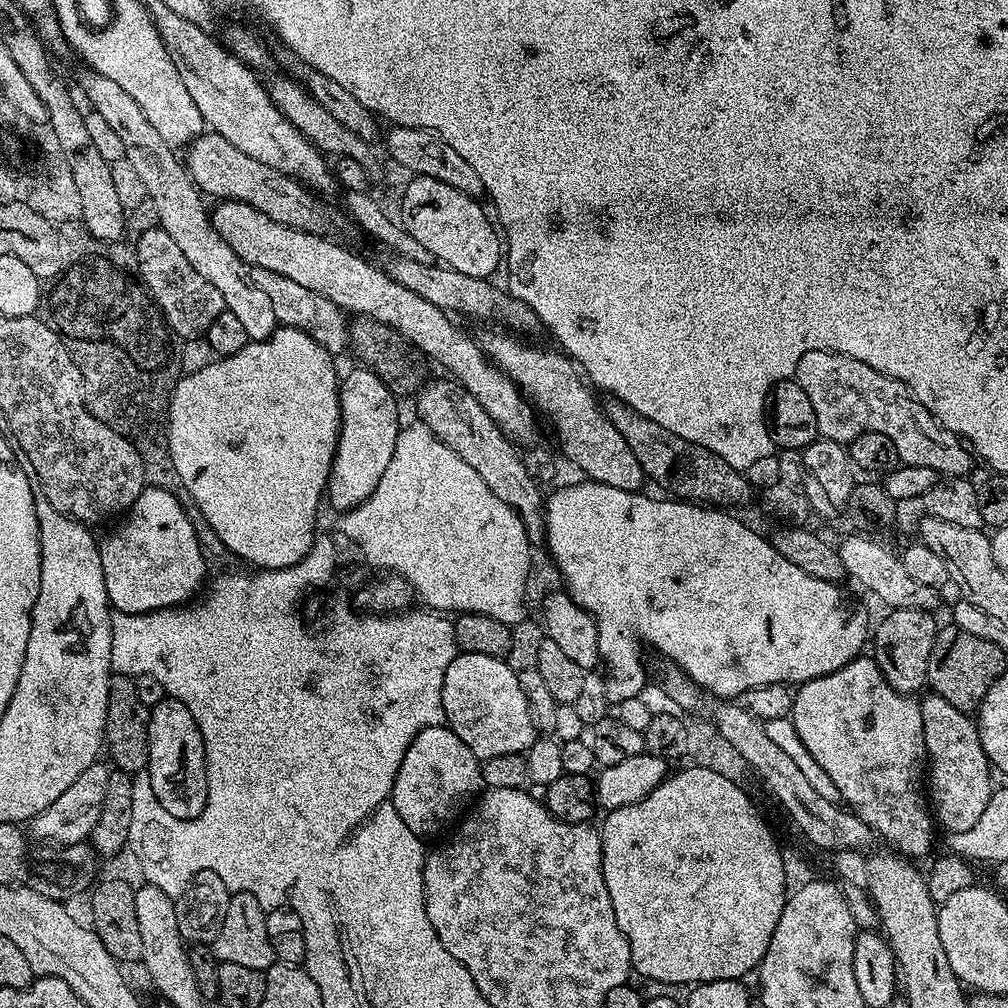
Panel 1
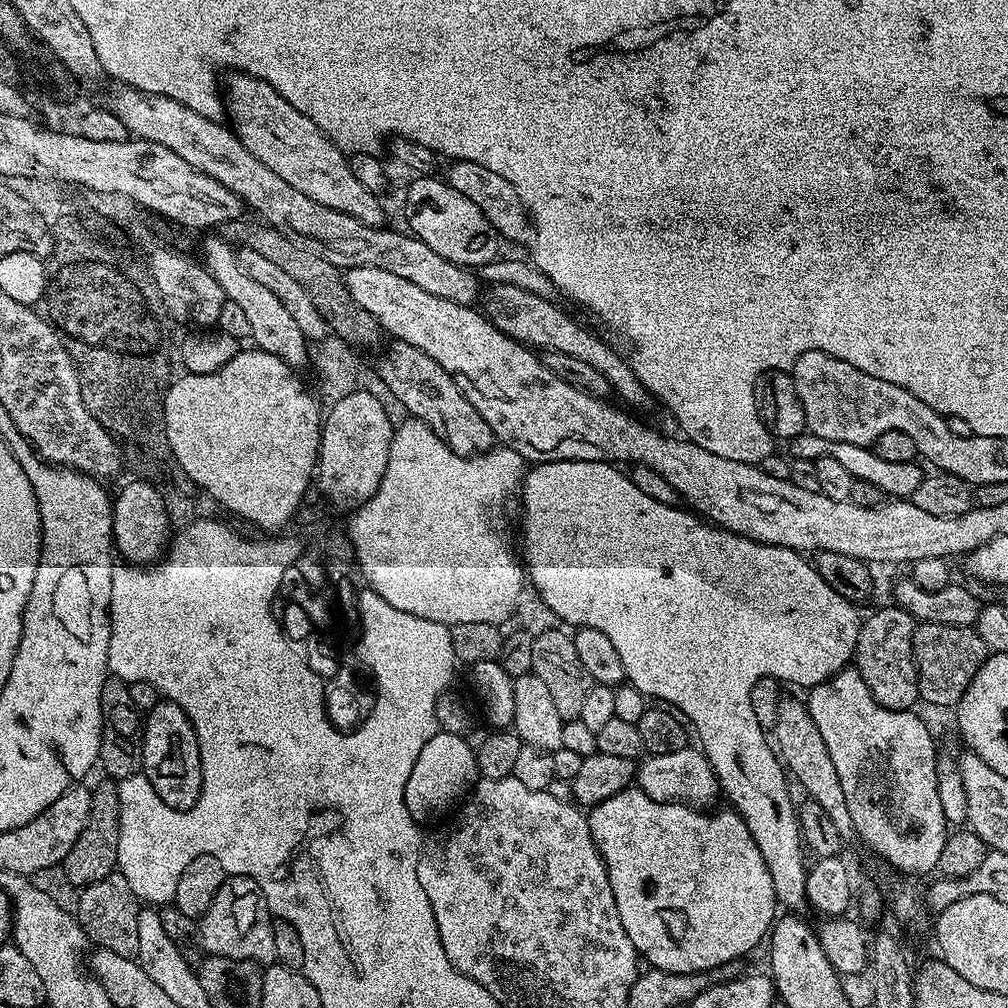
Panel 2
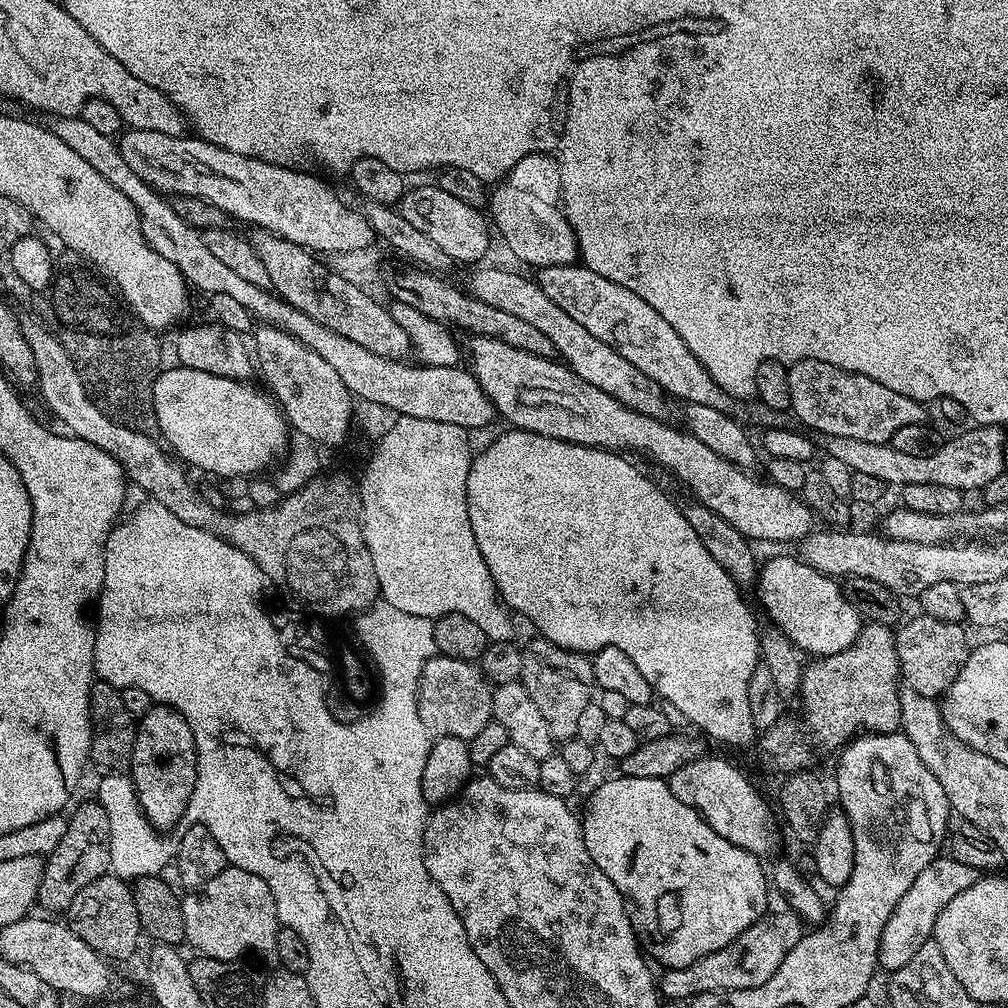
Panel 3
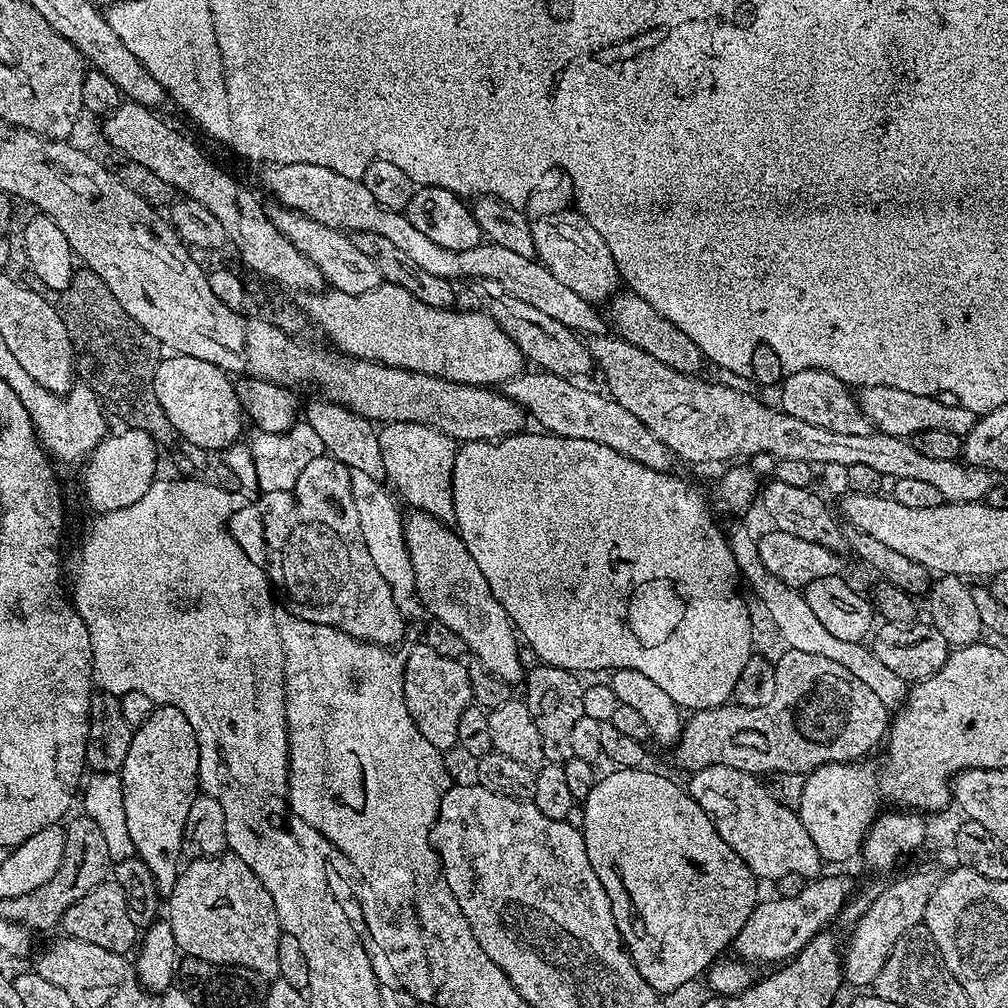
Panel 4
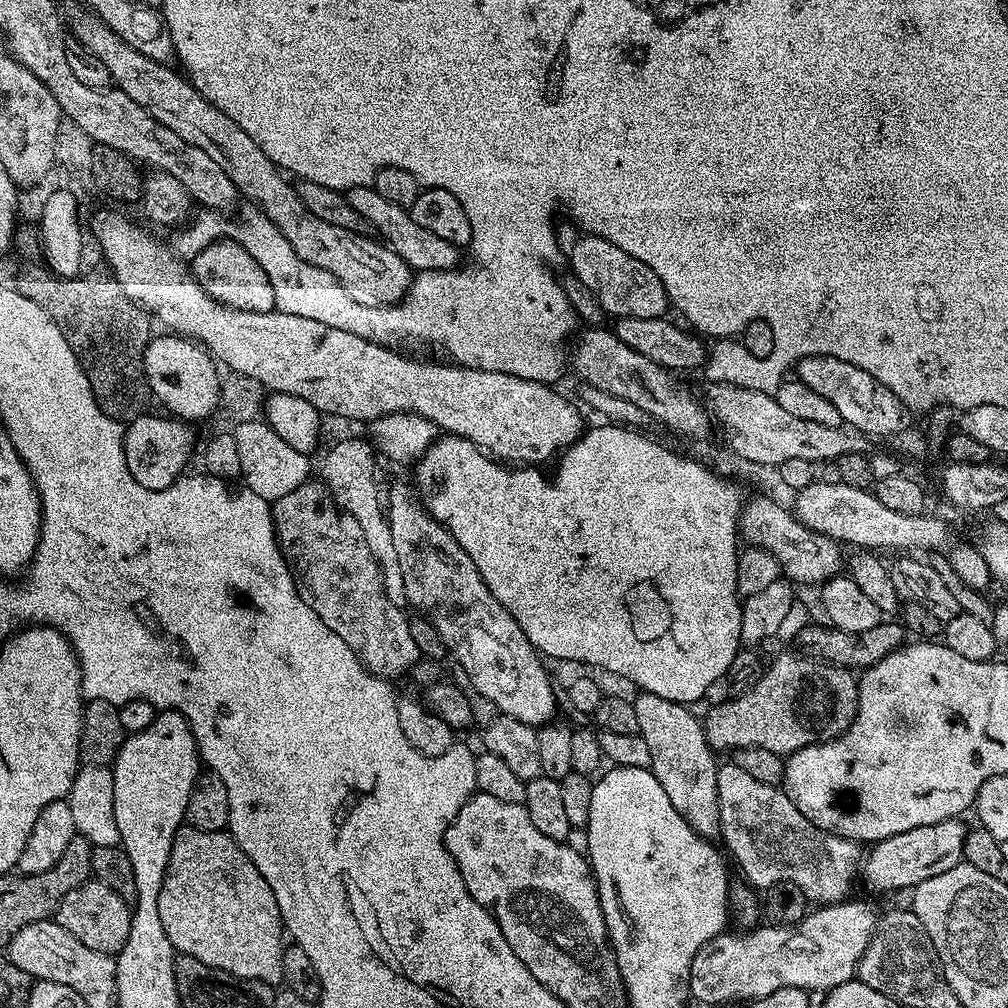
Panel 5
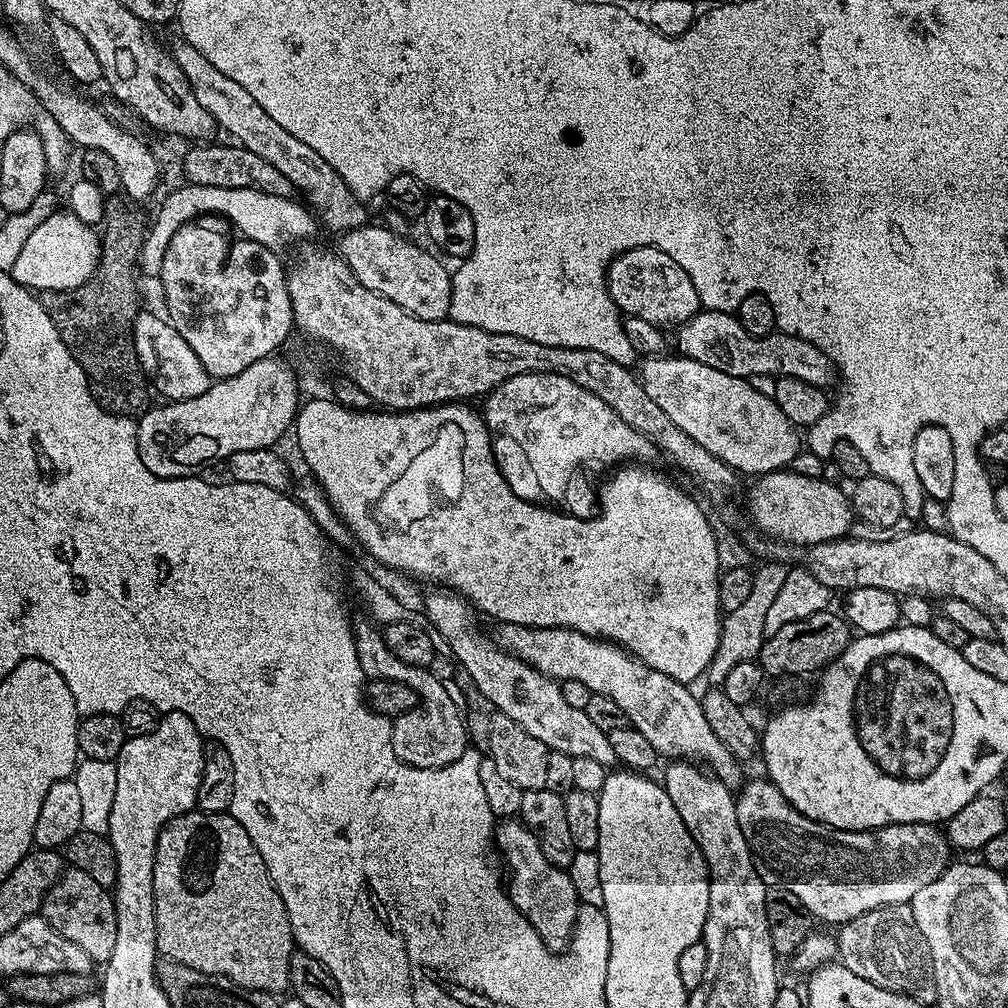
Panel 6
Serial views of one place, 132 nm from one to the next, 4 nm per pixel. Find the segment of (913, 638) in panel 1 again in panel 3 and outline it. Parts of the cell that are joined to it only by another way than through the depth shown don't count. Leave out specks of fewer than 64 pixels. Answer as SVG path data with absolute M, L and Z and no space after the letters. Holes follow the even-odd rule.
M865 623L854 642L846 646L846 650L813 659L811 663L812 665L809 663L803 669L798 701L800 700L800 708L804 711L804 728L812 735L812 740L818 747L835 753L857 734L900 731L902 677L896 649L896 634L889 625Z

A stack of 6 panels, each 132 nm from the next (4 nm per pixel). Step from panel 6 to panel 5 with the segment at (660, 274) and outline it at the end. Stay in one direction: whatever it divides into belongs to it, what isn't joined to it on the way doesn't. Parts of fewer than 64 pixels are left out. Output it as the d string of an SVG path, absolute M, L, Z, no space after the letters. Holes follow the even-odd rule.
M594 235L582 238L576 241L570 264L571 275L576 276L594 294L609 317L661 318L667 313L664 311L670 308L668 291L662 286L662 278L658 278L658 274L646 266L645 260L626 254L626 250L614 246L614 242Z

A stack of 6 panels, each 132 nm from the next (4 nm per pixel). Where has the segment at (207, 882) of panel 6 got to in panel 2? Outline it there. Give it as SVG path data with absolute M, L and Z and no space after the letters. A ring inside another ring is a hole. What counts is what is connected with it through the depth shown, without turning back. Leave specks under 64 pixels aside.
M228 876L218 894L214 894L210 910L199 917L200 942L209 956L255 960L261 966L271 966L276 963L273 923L274 917L268 909L268 900L258 882L249 876Z

